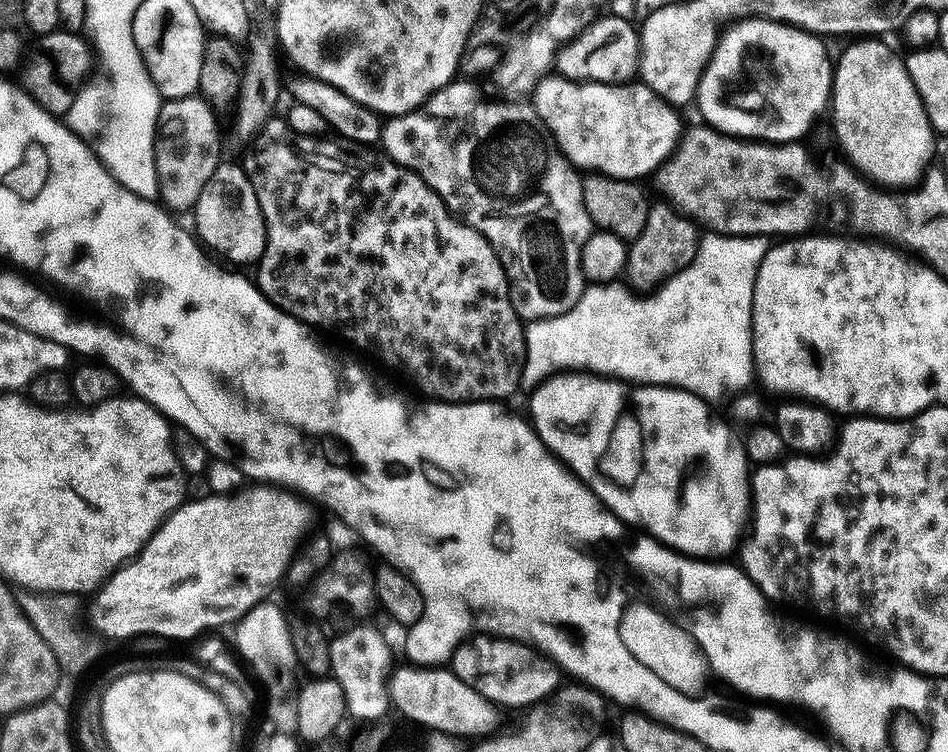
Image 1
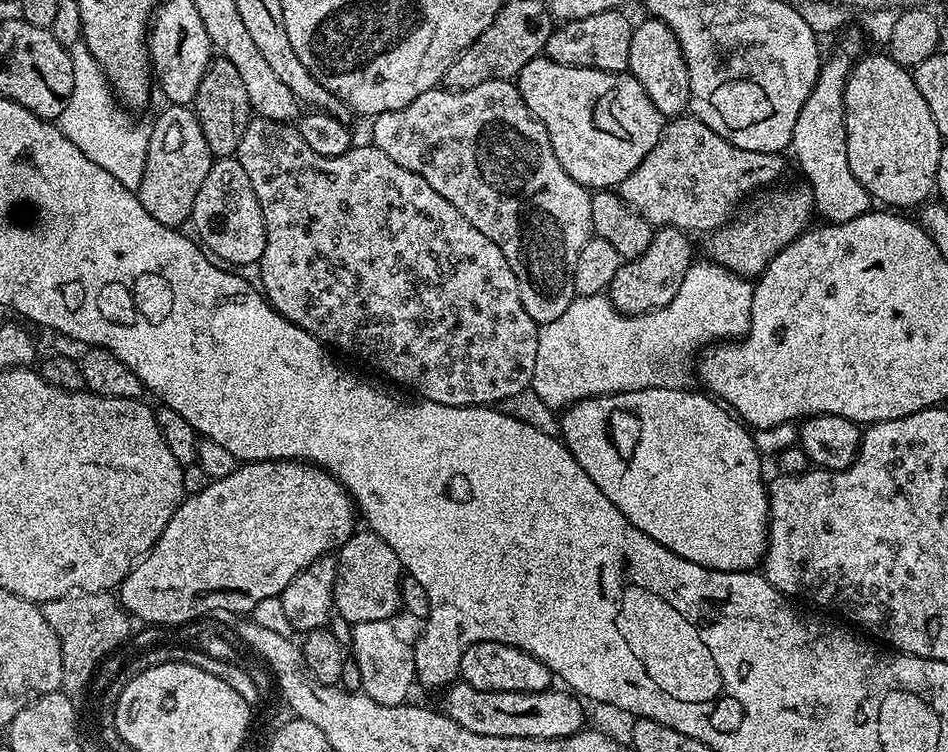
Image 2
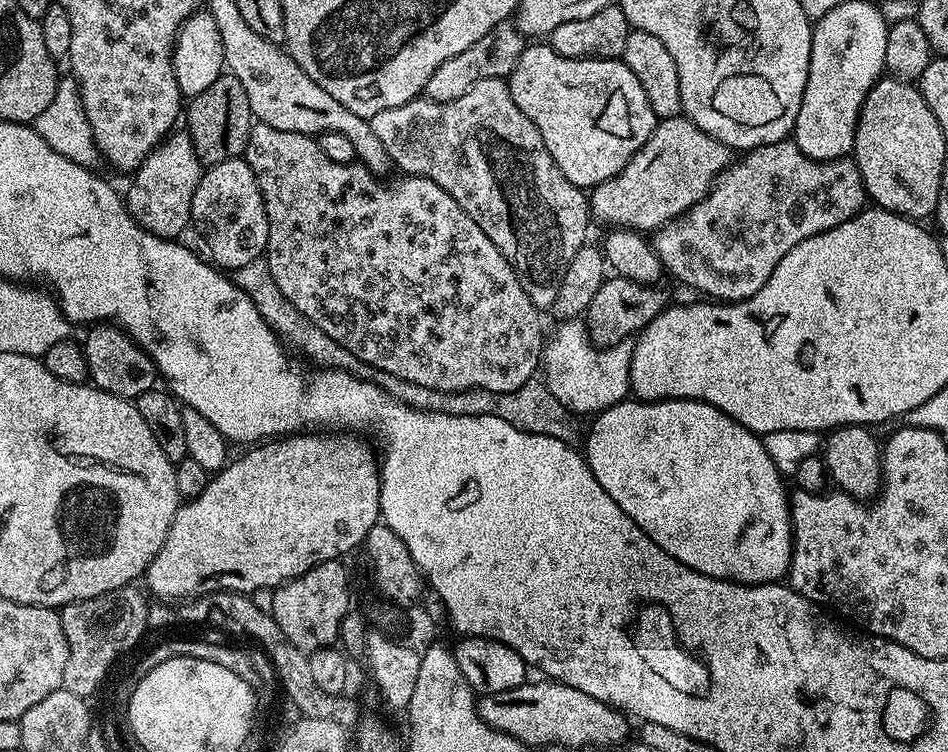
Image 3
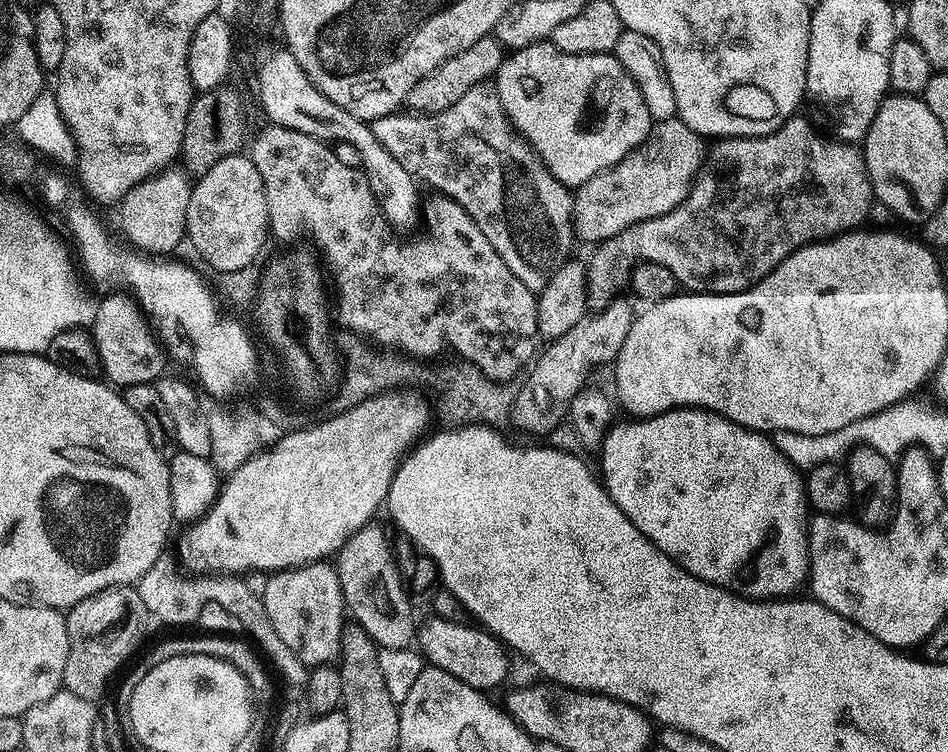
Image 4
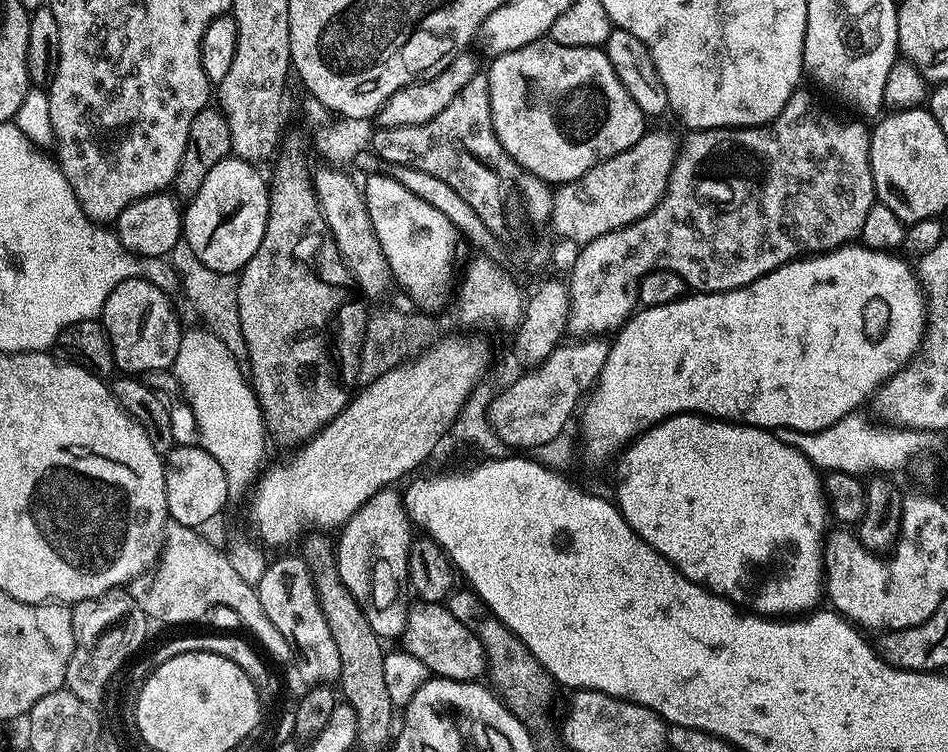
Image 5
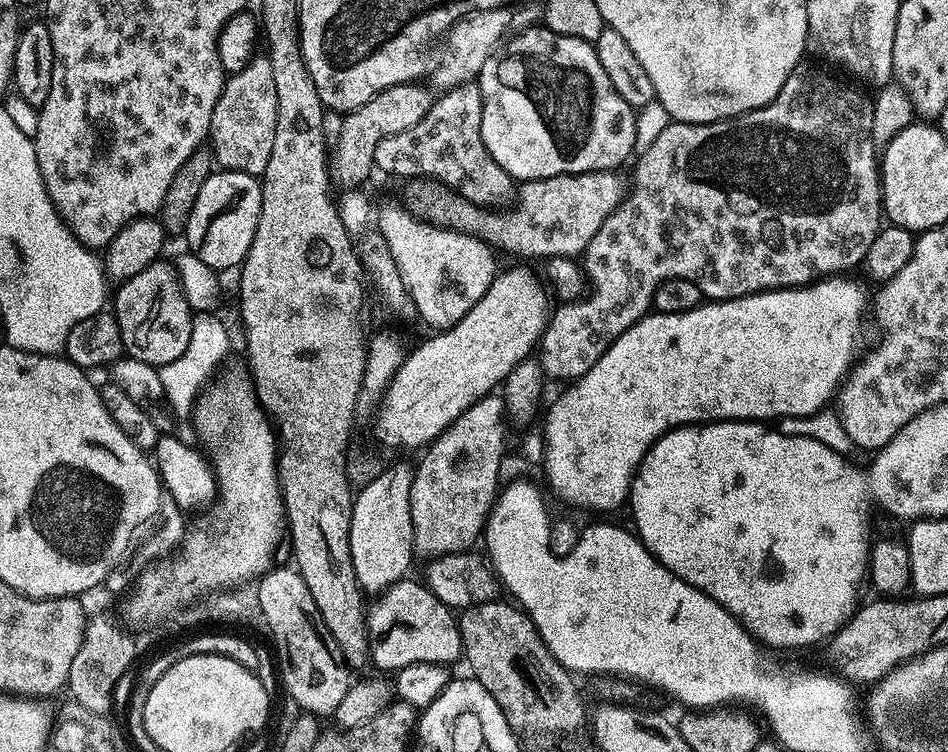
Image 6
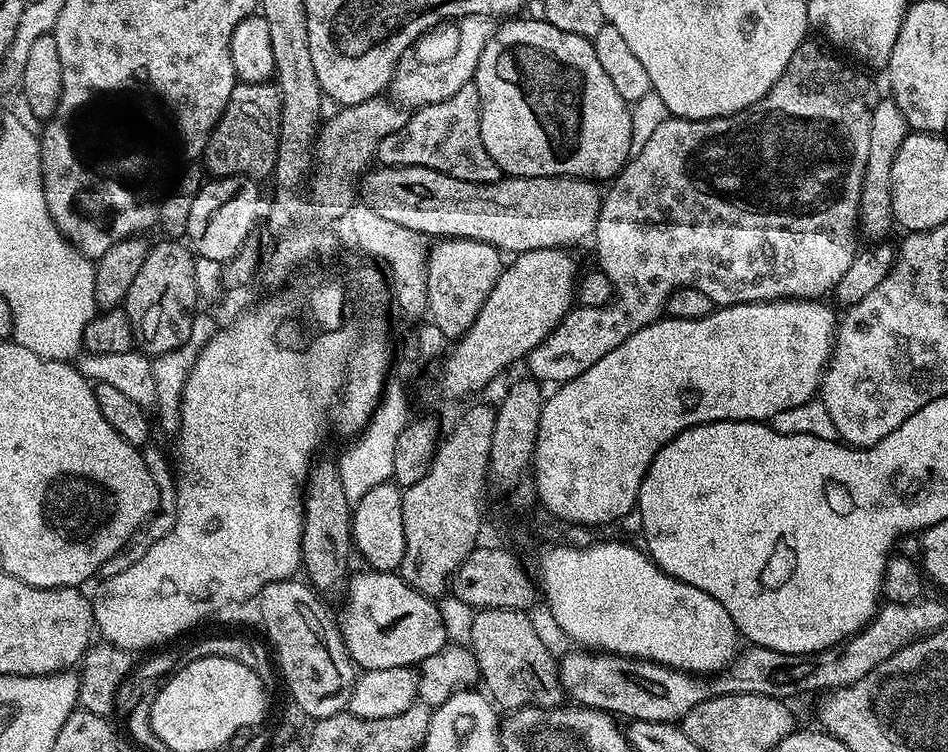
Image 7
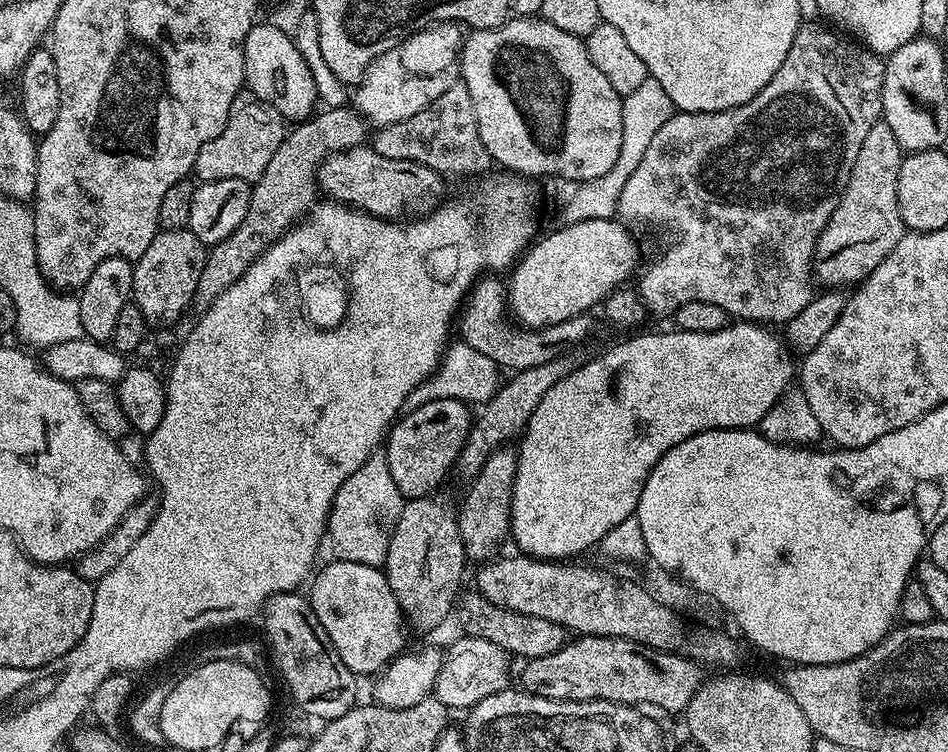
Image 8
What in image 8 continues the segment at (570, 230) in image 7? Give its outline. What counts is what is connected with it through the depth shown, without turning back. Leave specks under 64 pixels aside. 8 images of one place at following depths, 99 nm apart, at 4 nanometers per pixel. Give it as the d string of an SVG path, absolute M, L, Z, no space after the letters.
M370 146L330 152L316 167L316 182L319 191L328 195L325 197L353 208L360 208L372 216L381 216L384 220L400 220L409 214L419 218L431 212L445 199L444 180L445 177L441 173L418 162L385 158Z

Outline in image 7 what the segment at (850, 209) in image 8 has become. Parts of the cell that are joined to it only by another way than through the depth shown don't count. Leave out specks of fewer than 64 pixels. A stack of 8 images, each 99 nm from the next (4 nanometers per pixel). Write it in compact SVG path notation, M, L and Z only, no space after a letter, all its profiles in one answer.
M890 98L877 99L876 105L872 107L870 118L870 154L868 165L864 171L864 185L860 195L860 215L858 217L858 228L861 233L869 236L869 241L880 242L891 228L894 228L892 219L892 171L894 170L894 157L898 154L898 146L909 134L908 123L898 110L898 106Z

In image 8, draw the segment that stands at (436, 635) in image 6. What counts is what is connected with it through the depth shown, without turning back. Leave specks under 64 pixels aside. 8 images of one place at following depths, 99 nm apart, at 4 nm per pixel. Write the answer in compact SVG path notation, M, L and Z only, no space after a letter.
M337 559L331 563L311 577L312 589L306 592L308 601L318 622L322 622L322 630L326 630L330 642L334 642L338 658L346 662L351 672L379 673L405 647L404 611L398 606L398 598L394 598L394 590L390 590L390 582L379 567Z

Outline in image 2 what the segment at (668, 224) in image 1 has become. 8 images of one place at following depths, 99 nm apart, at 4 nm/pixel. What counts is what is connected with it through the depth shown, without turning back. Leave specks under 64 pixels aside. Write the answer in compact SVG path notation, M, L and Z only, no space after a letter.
M657 227L652 233L650 246L646 246L644 253L635 256L633 260L624 260L618 274L614 274L614 278L608 283L606 295L616 310L624 313L625 316L641 316L659 308L666 308L670 302L674 302L674 294L678 294L678 286L682 286L689 268L694 263L692 244L688 240L691 240L689 233L683 228Z

